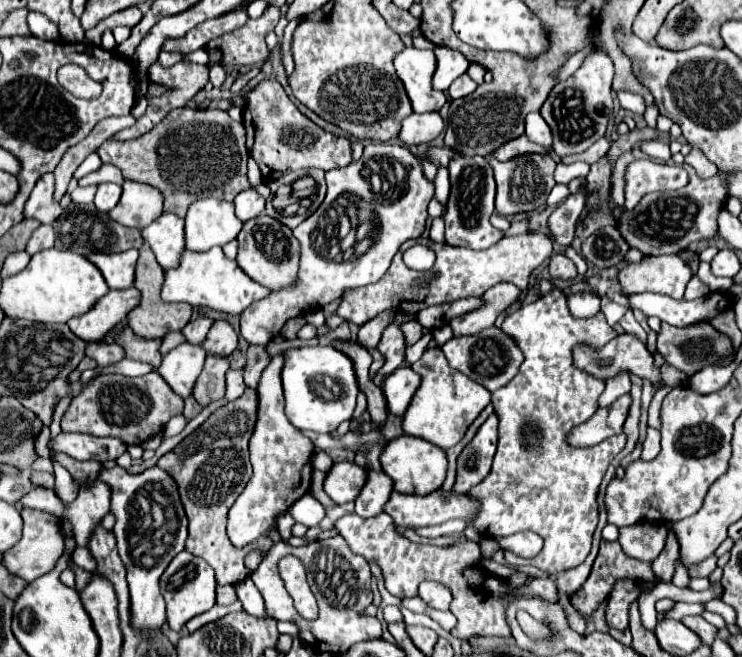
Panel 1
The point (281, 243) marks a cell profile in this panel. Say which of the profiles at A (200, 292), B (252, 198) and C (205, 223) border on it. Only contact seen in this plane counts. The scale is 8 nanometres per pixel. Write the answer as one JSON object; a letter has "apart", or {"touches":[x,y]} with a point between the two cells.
{"A":{"touches":[251,278]},"B":{"touches":[253,218]},"C":{"touches":[240,230]}}

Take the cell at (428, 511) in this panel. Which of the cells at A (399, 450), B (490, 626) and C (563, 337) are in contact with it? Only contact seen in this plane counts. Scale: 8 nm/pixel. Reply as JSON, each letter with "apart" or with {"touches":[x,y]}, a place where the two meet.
{"A":{"touches":[416,494]},"B":{"touches":[390,517]},"C":{"touches":[457,517]}}

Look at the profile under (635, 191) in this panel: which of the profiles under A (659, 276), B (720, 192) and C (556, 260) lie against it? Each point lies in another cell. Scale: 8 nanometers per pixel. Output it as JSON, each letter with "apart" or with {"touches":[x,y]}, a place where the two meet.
{"A":"apart","B":{"touches":[678,188]},"C":"apart"}

